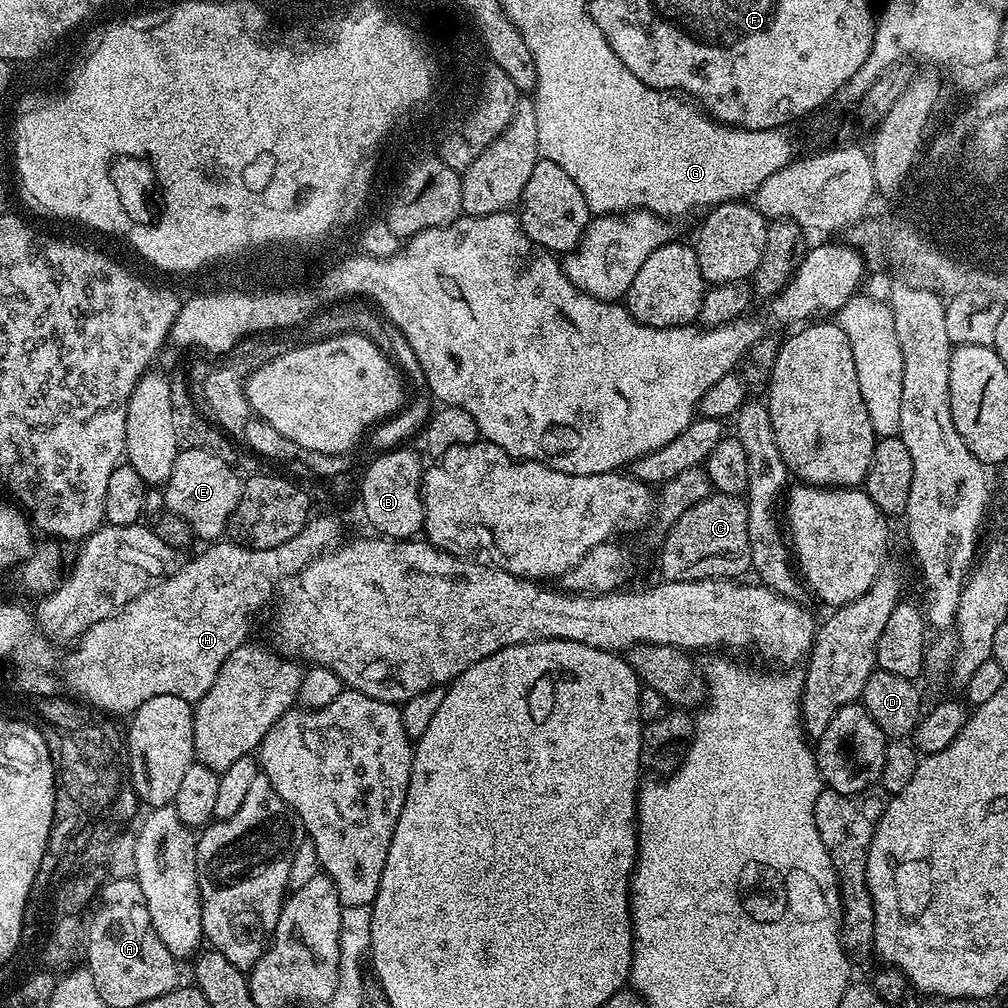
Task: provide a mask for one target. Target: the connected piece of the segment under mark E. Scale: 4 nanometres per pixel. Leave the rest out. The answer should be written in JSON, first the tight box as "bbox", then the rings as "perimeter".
{"bbox":[163,448,242,542],"perimeter":[[[181,448],[180,453],[174,458],[174,470],[170,470],[168,483],[163,485],[164,507],[179,518],[184,518],[192,528],[193,537],[204,539],[204,542],[216,542],[228,532],[228,520],[240,501],[242,476],[236,473],[237,469],[231,464],[222,462],[214,454],[206,450],[190,450]]]}

